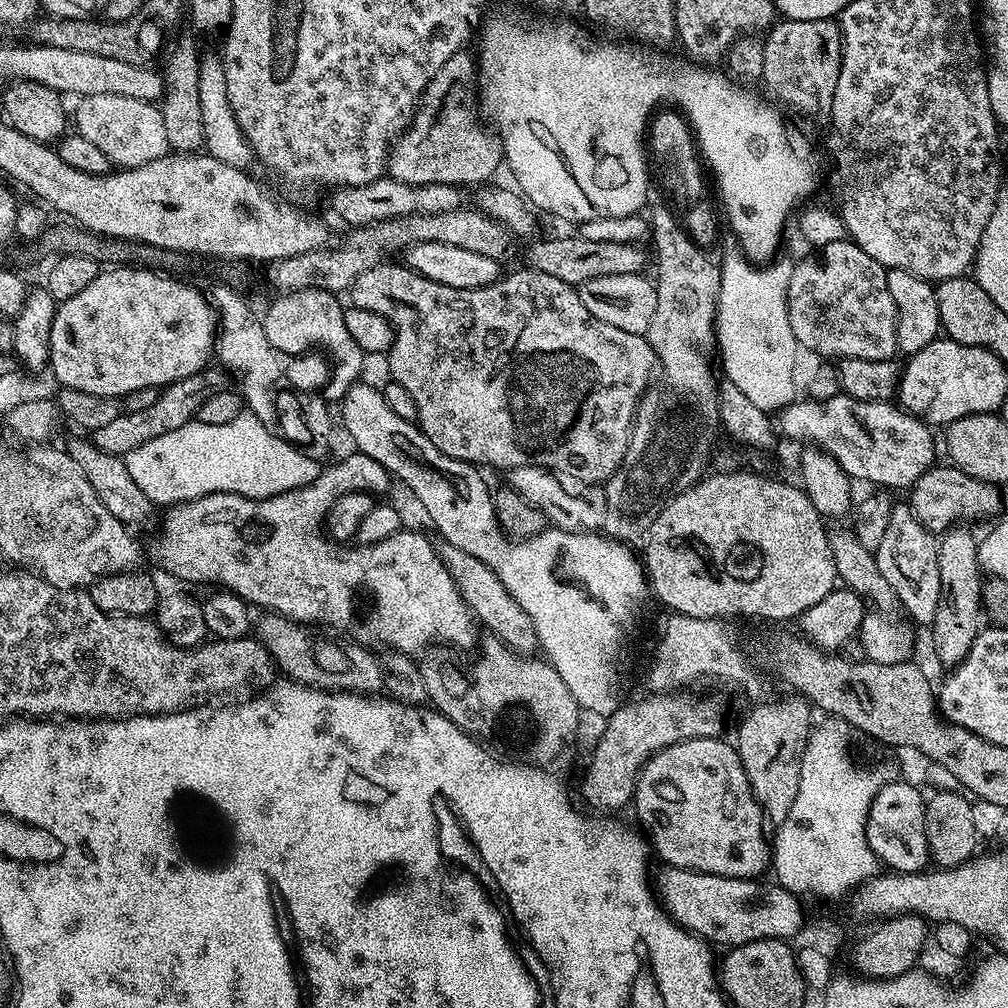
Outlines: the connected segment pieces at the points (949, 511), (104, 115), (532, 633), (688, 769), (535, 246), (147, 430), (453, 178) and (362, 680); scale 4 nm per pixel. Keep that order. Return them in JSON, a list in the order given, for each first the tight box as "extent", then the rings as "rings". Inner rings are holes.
[{"extent":[910,466,1001,534],"rings":[[[955,466],[940,467],[928,468],[926,474],[922,474],[922,478],[918,478],[910,489],[912,513],[927,532],[943,534],[961,522],[968,522],[964,520],[980,520],[999,510],[1001,489],[997,485],[982,482]]]},{"extent":[74,94,168,169],"rings":[[[94,94],[85,96],[79,101],[76,108],[76,120],[74,116],[75,131],[81,136],[85,136],[89,142],[94,142],[102,154],[117,169],[137,168],[146,166],[148,162],[154,162],[162,158],[168,151],[168,139],[166,138],[166,126],[162,126],[162,114],[155,103],[138,98],[126,98],[122,94]]]},{"extent":[438,543,538,653],"rings":[[[441,543],[438,551],[440,561],[446,566],[450,578],[454,578],[454,582],[458,586],[462,598],[468,604],[468,609],[472,611],[473,617],[483,627],[485,624],[488,627],[487,631],[491,635],[497,636],[513,652],[535,653],[538,641],[534,622],[530,622],[526,610],[522,610],[522,606],[518,606],[518,602],[514,602],[510,590],[506,590],[506,586],[502,586],[502,582],[494,574],[494,570],[490,570],[490,566],[486,566],[478,558],[474,558],[474,554],[466,554],[466,550],[458,550],[448,543]]]},{"extent":[634,738,770,880],"rings":[[[724,738],[678,742],[654,754],[644,763],[636,780],[634,808],[635,804],[639,827],[646,833],[655,855],[657,852],[665,865],[739,880],[760,878],[764,871],[769,871],[770,836],[764,833],[764,810],[750,786],[750,778],[746,778],[742,758]]]},{"extent":[524,234,650,286],"rings":[[[579,234],[572,236],[556,236],[553,240],[533,239],[524,252],[524,260],[533,272],[550,274],[550,278],[558,278],[558,282],[566,282],[579,286],[590,282],[590,278],[610,278],[610,274],[643,273],[644,263],[649,263],[650,256],[643,252],[640,244],[626,242],[590,242],[590,238],[582,238]]]},{"extent":[91,371,225,457],"rings":[[[212,371],[199,372],[168,385],[161,391],[154,406],[147,410],[121,411],[120,416],[114,418],[114,422],[109,422],[108,425],[102,426],[102,430],[91,433],[91,443],[97,444],[106,454],[125,457],[138,446],[142,446],[142,442],[150,442],[150,438],[158,438],[162,434],[170,434],[170,430],[178,430],[178,426],[186,426],[197,415],[199,407],[225,387],[225,373]]]},{"extent":[387,50,504,186],"rings":[[[461,50],[434,74],[434,78],[426,86],[420,98],[416,111],[412,113],[408,127],[397,135],[388,154],[387,175],[403,184],[423,186],[425,184],[454,184],[465,186],[483,186],[493,179],[492,176],[502,168],[504,148],[500,145],[500,138],[495,131],[483,128],[481,117],[478,115],[477,105],[474,103],[474,89],[478,84],[478,64],[468,50]]]},{"extent":[258,614,385,694],"rings":[[[275,614],[261,616],[264,617],[258,620],[260,643],[272,655],[277,669],[297,684],[307,684],[309,688],[322,688],[325,692],[357,694],[376,694],[385,687],[381,661],[361,644],[349,643],[348,648],[343,648],[339,639],[327,640],[324,636],[315,636],[312,633],[315,631],[297,624],[295,620]]]}]

